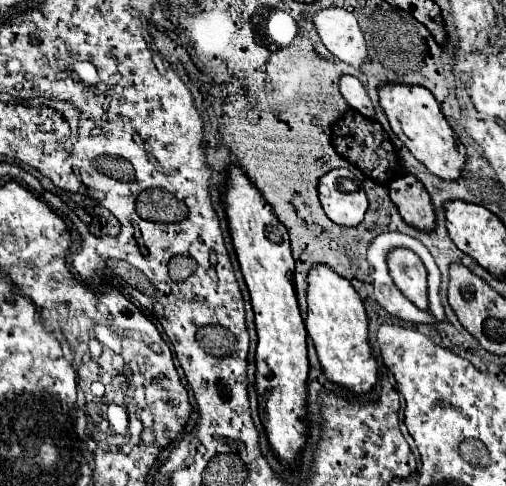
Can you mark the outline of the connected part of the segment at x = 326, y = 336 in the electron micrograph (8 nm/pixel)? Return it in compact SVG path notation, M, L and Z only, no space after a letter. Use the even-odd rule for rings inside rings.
M315 266L307 276L307 334L311 336L323 374L351 394L367 394L377 384L377 358L369 344L369 318L355 288L329 266Z

